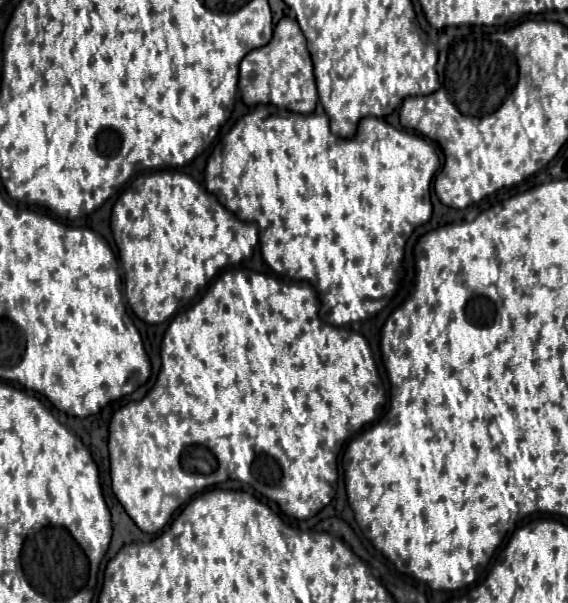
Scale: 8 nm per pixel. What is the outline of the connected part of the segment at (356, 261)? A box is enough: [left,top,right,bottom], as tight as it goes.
[204,105,440,327]

